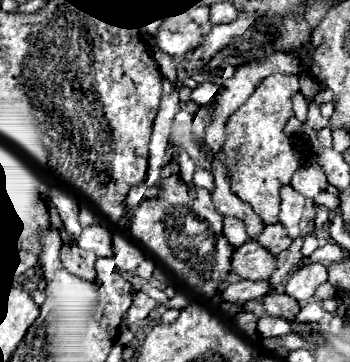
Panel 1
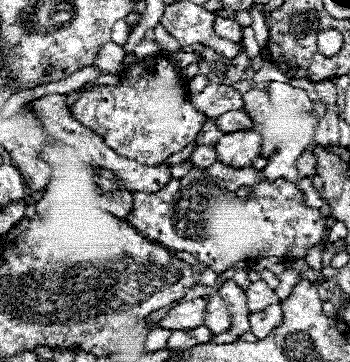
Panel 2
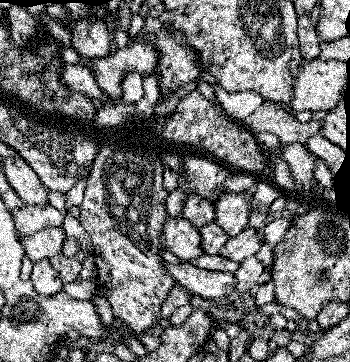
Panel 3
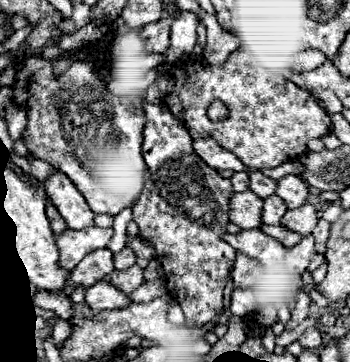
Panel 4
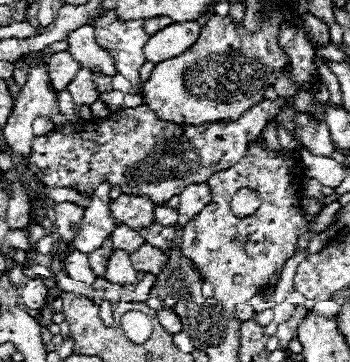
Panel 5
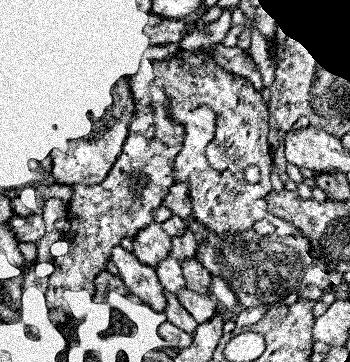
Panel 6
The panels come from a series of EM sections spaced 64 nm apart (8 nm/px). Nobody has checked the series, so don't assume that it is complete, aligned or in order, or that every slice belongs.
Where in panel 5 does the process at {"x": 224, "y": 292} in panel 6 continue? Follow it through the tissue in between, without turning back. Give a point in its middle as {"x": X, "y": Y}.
{"x": 144, "y": 288}

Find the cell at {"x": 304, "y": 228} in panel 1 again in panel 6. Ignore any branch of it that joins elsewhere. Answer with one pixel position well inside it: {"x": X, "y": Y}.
{"x": 196, "y": 276}

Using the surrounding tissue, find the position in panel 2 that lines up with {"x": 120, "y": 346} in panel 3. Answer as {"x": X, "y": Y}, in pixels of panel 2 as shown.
{"x": 338, "y": 259}

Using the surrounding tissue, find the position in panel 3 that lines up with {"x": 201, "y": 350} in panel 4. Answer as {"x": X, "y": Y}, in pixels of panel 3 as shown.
{"x": 132, "y": 361}

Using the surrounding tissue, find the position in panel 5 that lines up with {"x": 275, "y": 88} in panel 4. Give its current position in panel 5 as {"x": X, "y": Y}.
{"x": 263, "y": 259}

